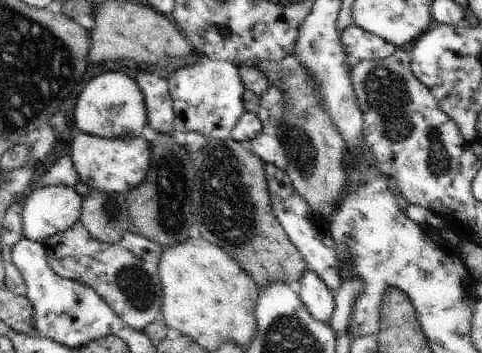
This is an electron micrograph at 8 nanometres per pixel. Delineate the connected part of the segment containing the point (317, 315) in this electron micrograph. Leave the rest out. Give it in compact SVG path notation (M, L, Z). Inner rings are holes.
M305 270L303 278L298 281L297 292L309 314L320 322L330 322L334 312L335 294L323 284L319 274Z

